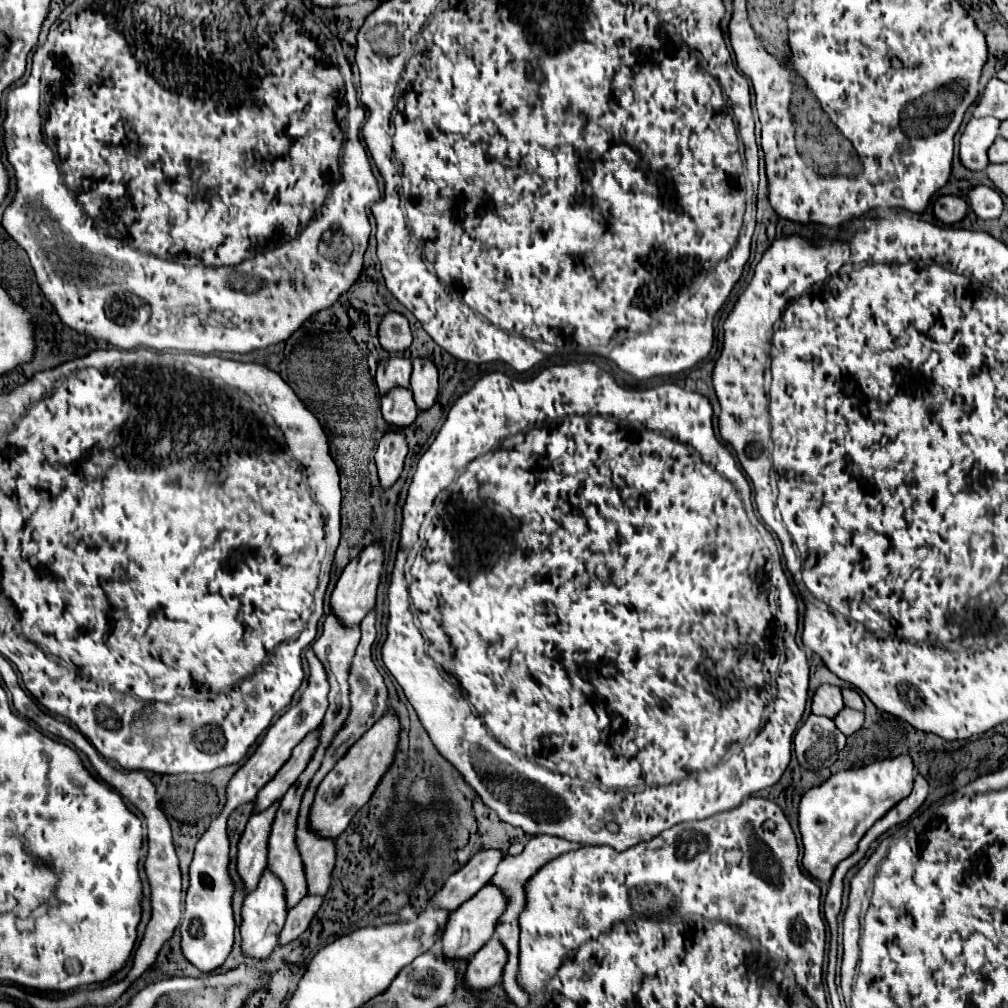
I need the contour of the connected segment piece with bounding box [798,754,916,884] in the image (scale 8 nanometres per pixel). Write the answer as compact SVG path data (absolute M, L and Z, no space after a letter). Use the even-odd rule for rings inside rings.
M902 754L896 758L876 760L862 768L840 770L820 786L810 788L802 796L798 810L798 828L804 846L802 864L808 874L828 884L834 868L852 852L856 852L862 834L876 820L880 820L886 810L890 810L896 802L900 802L912 792L914 776L916 766L910 754Z

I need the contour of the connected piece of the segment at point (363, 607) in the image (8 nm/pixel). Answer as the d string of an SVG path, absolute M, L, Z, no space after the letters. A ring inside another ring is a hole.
M372 542L354 560L350 560L350 564L342 570L340 580L338 580L338 584L332 592L330 604L332 604L332 610L338 616L342 616L348 624L358 624L374 608L382 568L384 568L384 544L382 542Z

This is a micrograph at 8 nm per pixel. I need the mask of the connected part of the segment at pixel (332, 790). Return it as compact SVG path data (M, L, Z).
M390 708L344 756L344 760L340 760L340 764L336 764L332 768L332 772L328 772L328 776L322 780L318 792L316 792L316 800L310 812L310 824L314 832L320 832L322 836L338 836L342 834L350 820L354 818L354 814L372 798L376 786L380 784L382 776L388 772L388 768L394 762L396 750L398 750L398 738L400 738L400 720L394 712L394 708Z

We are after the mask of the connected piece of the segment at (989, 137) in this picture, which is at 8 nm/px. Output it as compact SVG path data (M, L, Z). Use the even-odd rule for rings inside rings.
M972 118L960 136L960 160L962 164L972 170L984 170L988 162L988 148L994 144L996 136L1000 134L1000 120L988 118Z

